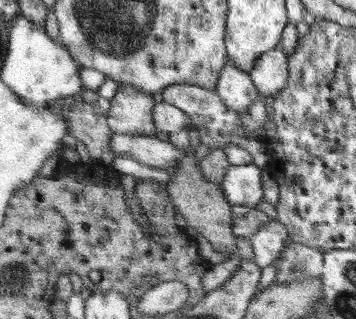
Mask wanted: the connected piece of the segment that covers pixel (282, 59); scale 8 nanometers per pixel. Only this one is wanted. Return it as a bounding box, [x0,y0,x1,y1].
[249,46,289,97]

